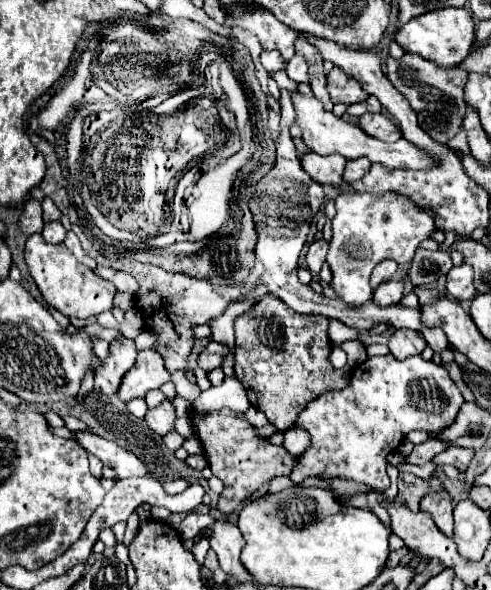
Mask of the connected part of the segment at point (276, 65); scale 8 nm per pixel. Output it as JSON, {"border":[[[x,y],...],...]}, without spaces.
{"border":[[[263,51],[261,53],[261,63],[267,71],[279,71],[279,69],[285,69],[285,61],[279,57],[279,53],[275,51]]]}

